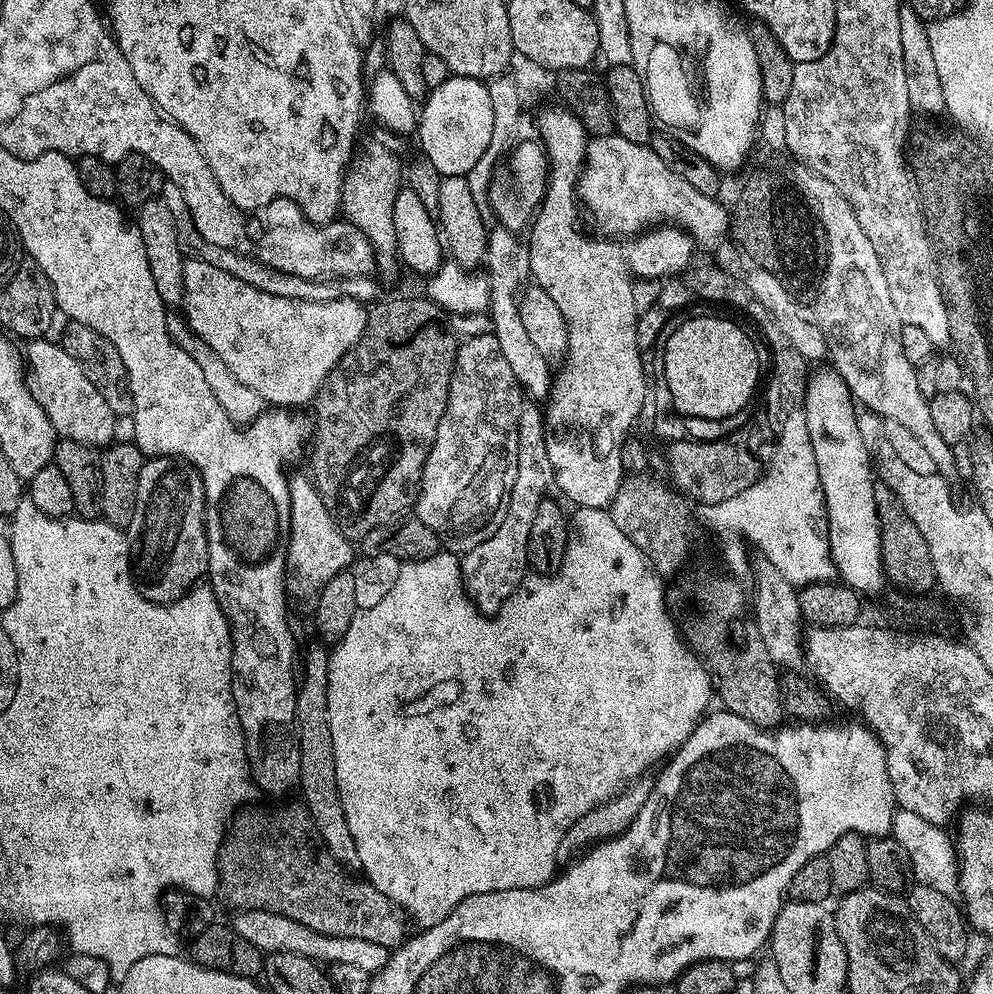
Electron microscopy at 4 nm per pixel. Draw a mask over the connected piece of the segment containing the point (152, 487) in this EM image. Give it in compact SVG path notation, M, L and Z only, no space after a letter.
M153 456L145 459L138 474L138 502L134 518L126 529L128 559L136 588L155 604L171 604L185 591L205 579L208 570L208 535L204 525L204 483L200 472L187 460L175 456Z

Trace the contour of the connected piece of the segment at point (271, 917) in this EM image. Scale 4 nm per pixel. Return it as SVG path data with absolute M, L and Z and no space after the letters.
M237 911L230 926L261 953L270 952L302 954L319 964L353 964L355 967L375 974L388 965L391 951L376 942L360 938L335 938L333 935L318 934L300 922L274 914L273 911Z

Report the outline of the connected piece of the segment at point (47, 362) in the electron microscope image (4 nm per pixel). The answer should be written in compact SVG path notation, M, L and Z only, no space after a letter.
M41 338L29 340L26 344L26 383L30 394L42 406L42 410L50 418L57 433L65 439L89 444L91 448L103 450L113 443L112 420L114 413L110 410L110 402L94 390L94 382L86 378L82 366L66 354L66 350L51 339Z

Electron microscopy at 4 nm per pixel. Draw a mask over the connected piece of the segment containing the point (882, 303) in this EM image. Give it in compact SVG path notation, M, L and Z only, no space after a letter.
M796 162L793 165L793 168L786 172L791 187L799 193L810 210L818 210L820 220L826 225L830 238L831 265L825 270L818 285L820 293L816 296L814 307L824 337L828 340L831 367L852 391L853 401L859 402L869 412L878 413L885 420L893 420L901 426L906 426L906 430L910 430L910 434L914 434L914 438L918 438L918 442L922 442L922 446L930 453L937 469L948 474L956 460L955 454L952 453L955 451L953 445L948 444L946 438L941 438L938 430L934 430L928 400L922 394L922 390L918 390L915 367L906 362L906 354L902 354L901 322L898 310L894 310L894 301L890 299L890 286L886 286L886 274L882 274L882 262L878 262L878 250L874 250L870 238L866 238L866 230L858 226L858 218L850 202L846 202L842 194L838 194L838 189L832 183L826 182L822 174L810 170L804 164Z

